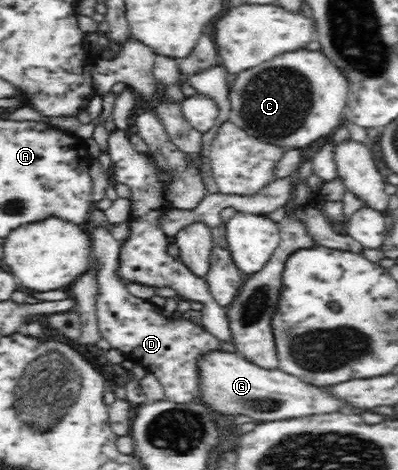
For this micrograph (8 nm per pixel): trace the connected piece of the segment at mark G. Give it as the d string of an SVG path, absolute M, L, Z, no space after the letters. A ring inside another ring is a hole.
M237 353L209 354L202 361L201 377L204 394L200 401L208 403L214 410L223 414L248 415L257 423L329 415L353 409L347 399L341 399L321 387L309 385L297 376L289 375L280 369L265 369Z

